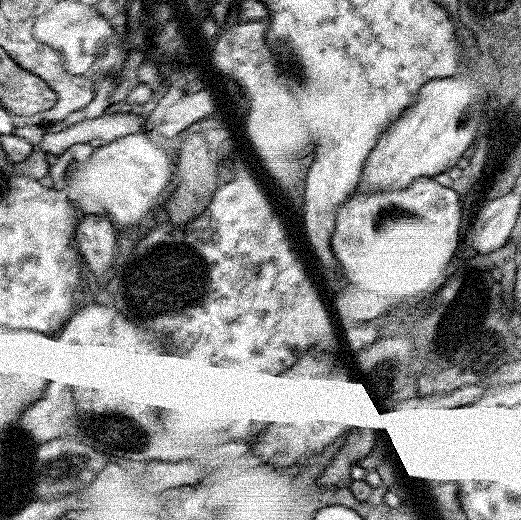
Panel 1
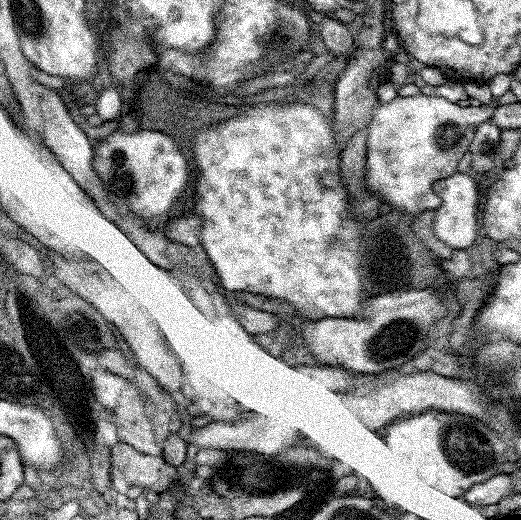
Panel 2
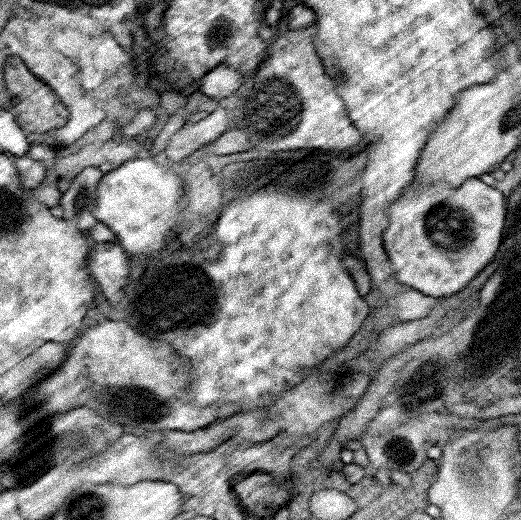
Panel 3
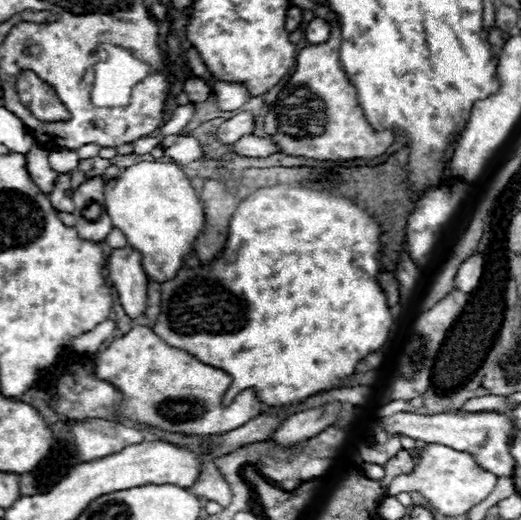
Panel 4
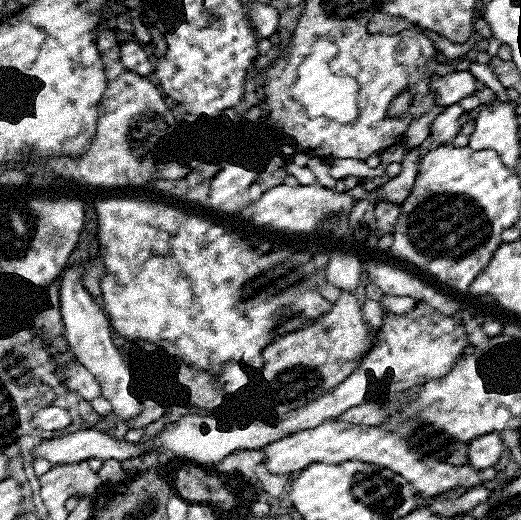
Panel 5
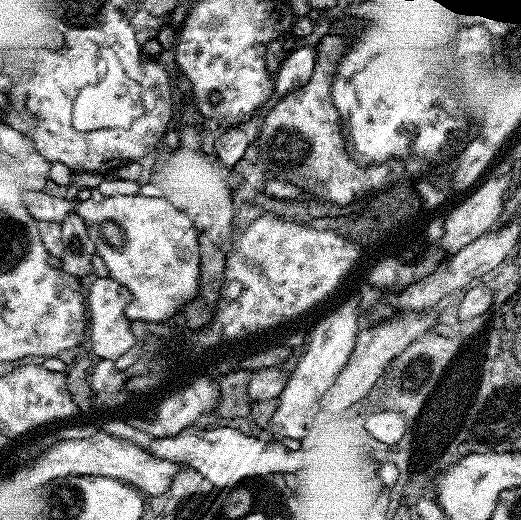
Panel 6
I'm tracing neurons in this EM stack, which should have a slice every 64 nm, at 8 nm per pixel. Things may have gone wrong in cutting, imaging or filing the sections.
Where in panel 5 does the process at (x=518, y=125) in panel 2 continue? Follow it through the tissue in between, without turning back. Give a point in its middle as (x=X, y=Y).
(x=396, y=190)

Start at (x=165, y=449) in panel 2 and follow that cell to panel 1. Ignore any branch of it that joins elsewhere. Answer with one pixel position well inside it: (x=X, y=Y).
(x=359, y=489)

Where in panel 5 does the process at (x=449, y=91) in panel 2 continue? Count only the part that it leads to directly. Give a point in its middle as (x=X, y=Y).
(x=305, y=178)

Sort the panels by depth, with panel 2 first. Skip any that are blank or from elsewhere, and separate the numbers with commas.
2, 6, 5, 4, 3, 1

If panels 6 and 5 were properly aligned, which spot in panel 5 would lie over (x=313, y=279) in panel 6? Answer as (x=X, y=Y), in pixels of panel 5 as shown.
(x=140, y=214)

